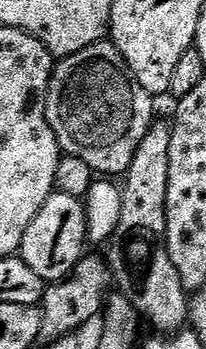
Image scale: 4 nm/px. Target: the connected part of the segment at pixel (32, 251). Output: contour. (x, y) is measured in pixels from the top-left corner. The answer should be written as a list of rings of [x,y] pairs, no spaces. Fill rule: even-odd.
[[[54,192],[42,204],[38,216],[30,220],[30,228],[26,228],[26,236],[22,236],[22,244],[18,256],[42,276],[46,284],[55,284],[64,281],[72,269],[85,257],[84,244],[89,241],[87,212],[85,203],[74,196]]]

